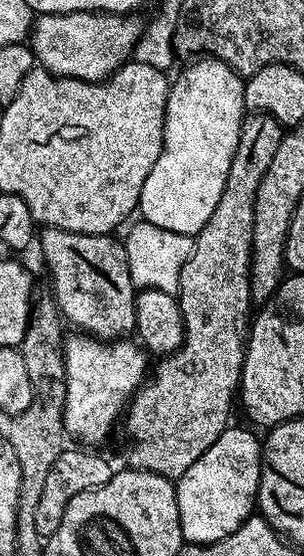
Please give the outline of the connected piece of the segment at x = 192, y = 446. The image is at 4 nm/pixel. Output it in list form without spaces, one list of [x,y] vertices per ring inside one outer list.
[[[249,112],[247,116],[245,116],[244,122],[242,122],[242,124],[240,125],[240,134],[238,135],[238,147],[234,151],[234,159],[230,159],[230,175],[226,175],[226,187],[222,187],[222,199],[218,199],[218,207],[214,207],[214,215],[210,215],[210,219],[206,219],[206,227],[202,227],[202,231],[200,233],[195,234],[192,243],[192,254],[190,255],[190,259],[186,259],[186,263],[184,264],[184,266],[182,267],[182,271],[180,272],[180,292],[178,294],[178,300],[180,303],[180,310],[182,311],[182,323],[184,324],[184,341],[178,347],[178,351],[169,353],[167,357],[161,357],[159,358],[159,360],[155,362],[154,368],[151,370],[151,372],[147,374],[144,384],[141,385],[139,389],[137,389],[134,396],[132,396],[132,400],[128,402],[126,416],[123,418],[122,421],[122,429],[124,425],[125,431],[128,432],[127,464],[131,466],[131,468],[145,469],[146,471],[150,471],[151,473],[157,473],[158,475],[162,475],[163,477],[167,477],[169,479],[178,479],[184,474],[184,472],[186,471],[186,467],[191,467],[192,464],[198,463],[198,459],[202,459],[202,455],[206,455],[206,451],[210,451],[210,447],[214,443],[214,439],[218,439],[218,435],[222,435],[225,429],[229,428],[230,421],[228,421],[228,416],[230,416],[232,413],[232,401],[234,405],[234,398],[237,396],[240,387],[240,372],[242,371],[242,367],[244,366],[244,351],[246,348],[246,338],[250,332],[250,312],[248,313],[248,311],[251,309],[251,307],[254,307],[254,302],[252,299],[252,236],[254,235],[254,203],[256,202],[256,196],[258,195],[258,187],[262,183],[262,179],[266,175],[266,171],[270,171],[270,162],[274,160],[274,155],[276,154],[276,152],[278,152],[278,147],[282,143],[282,139],[284,138],[285,132],[285,126],[279,125],[279,123],[276,120],[274,120],[272,117],[266,116],[266,114],[264,113]]]

